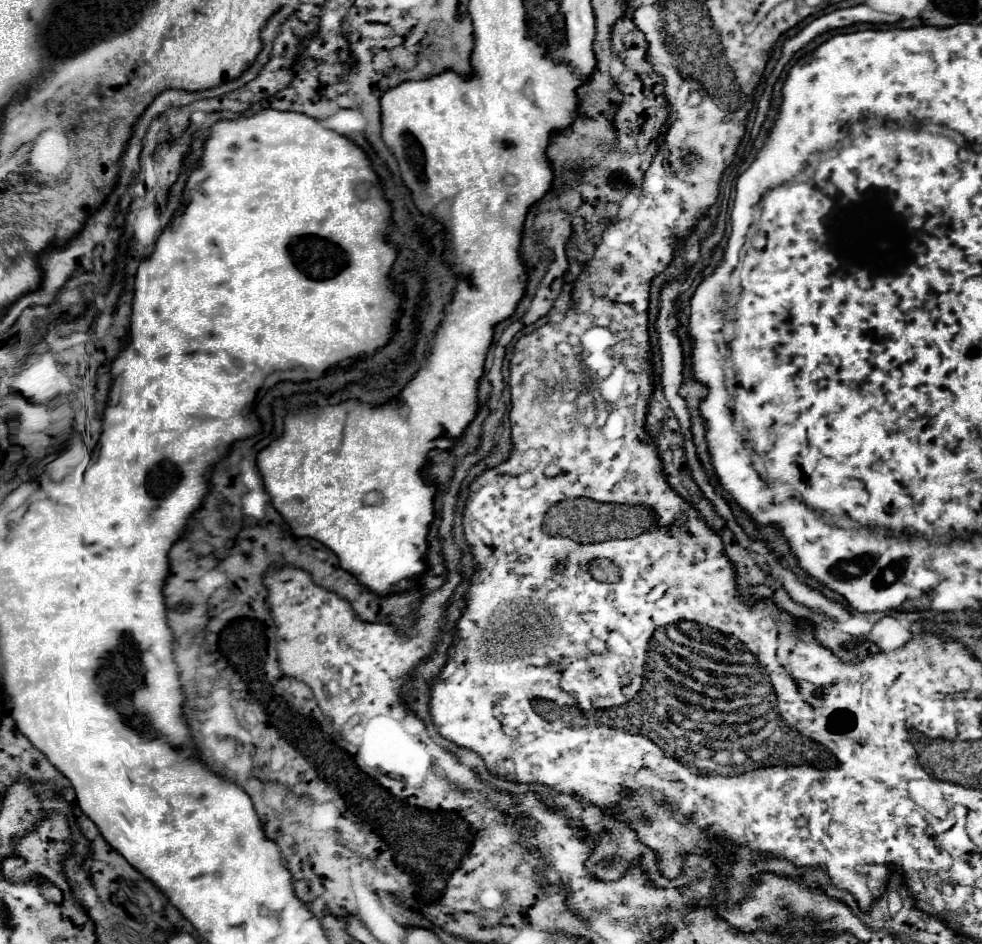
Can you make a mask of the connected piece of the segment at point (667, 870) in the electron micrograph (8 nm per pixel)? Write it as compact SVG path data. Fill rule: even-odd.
M658 852L660 860L658 860L658 866L660 866L660 872L666 876L666 878L676 878L680 876L682 872L682 860L662 860L662 852Z

